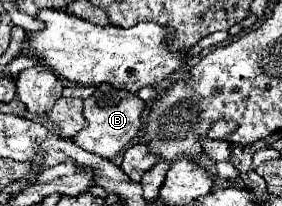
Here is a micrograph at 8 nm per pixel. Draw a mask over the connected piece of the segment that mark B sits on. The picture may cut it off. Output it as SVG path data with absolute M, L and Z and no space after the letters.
M100 84L96 92L84 100L84 118L88 120L88 126L74 136L74 142L92 154L98 154L102 158L114 158L138 134L144 108L146 102L140 100L138 94L116 90L110 84Z

